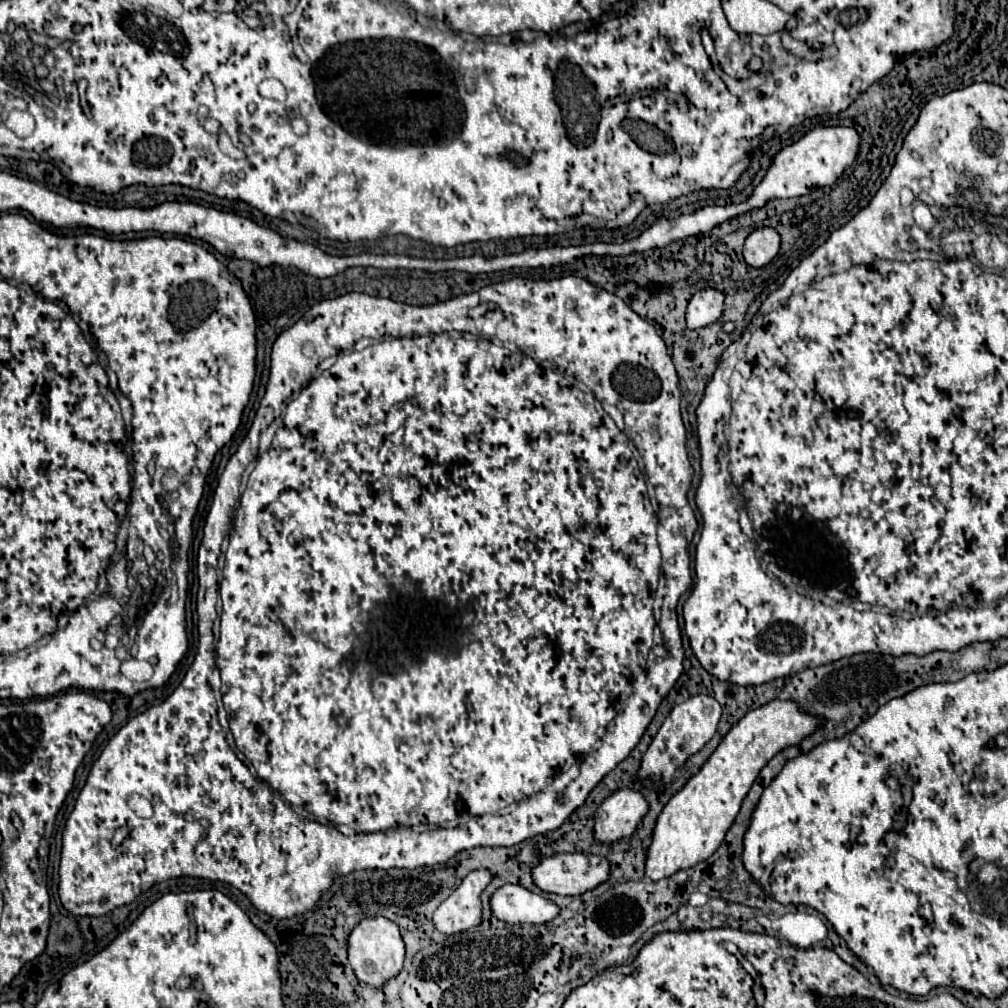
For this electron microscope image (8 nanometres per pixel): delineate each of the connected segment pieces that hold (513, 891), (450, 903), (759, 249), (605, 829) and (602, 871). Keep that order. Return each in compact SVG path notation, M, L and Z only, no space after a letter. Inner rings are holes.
M503 885L491 897L493 915L505 923L549 923L559 915L559 907L539 893L521 885Z
M485 869L469 873L459 889L433 913L433 927L443 935L457 935L477 927L483 921L479 895L489 885L489 881L491 873Z
M771 227L753 231L743 247L743 259L751 267L765 267L779 253L779 233Z
M629 787L615 791L595 813L595 839L601 843L613 843L631 837L647 811L649 801L641 795L641 791Z
M561 853L533 867L535 883L555 895L583 895L609 879L611 863L599 855Z

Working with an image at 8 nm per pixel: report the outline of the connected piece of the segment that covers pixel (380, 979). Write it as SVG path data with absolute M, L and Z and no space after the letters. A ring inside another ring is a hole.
M373 917L363 919L349 937L349 963L357 975L359 981L371 985L371 987L383 987L391 979L399 975L405 961L405 945L399 935L399 927L385 919L385 917Z

